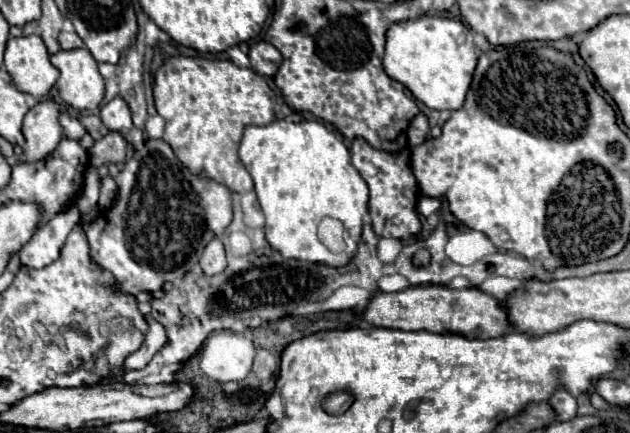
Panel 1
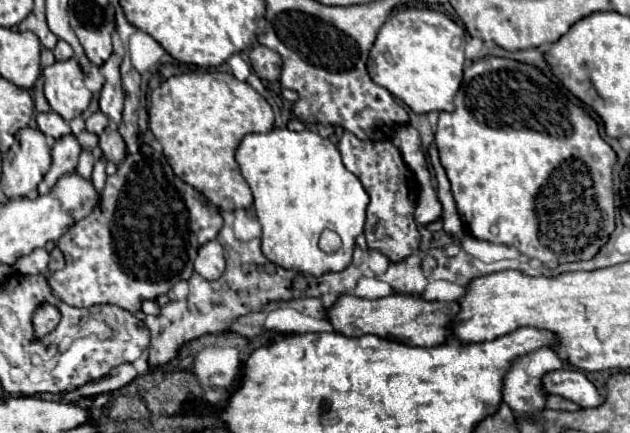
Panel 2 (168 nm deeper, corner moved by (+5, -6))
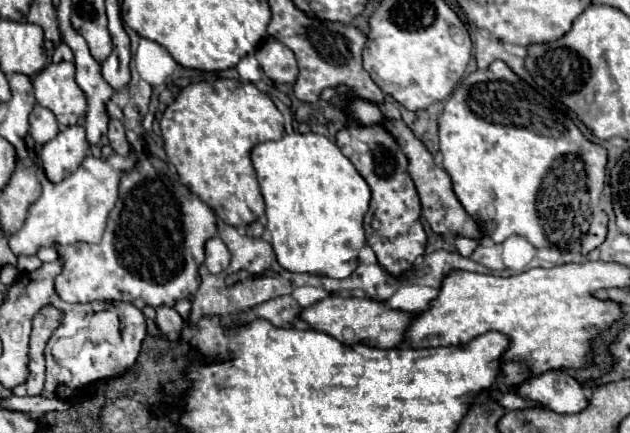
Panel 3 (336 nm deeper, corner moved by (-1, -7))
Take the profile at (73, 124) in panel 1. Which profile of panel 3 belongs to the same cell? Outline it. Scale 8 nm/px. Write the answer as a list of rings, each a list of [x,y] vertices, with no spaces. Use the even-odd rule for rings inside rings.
[[[35,104],[35,110],[29,118],[29,134],[37,144],[45,144],[51,138],[55,138],[59,134],[59,124],[55,120],[55,114],[51,114],[51,110]]]

